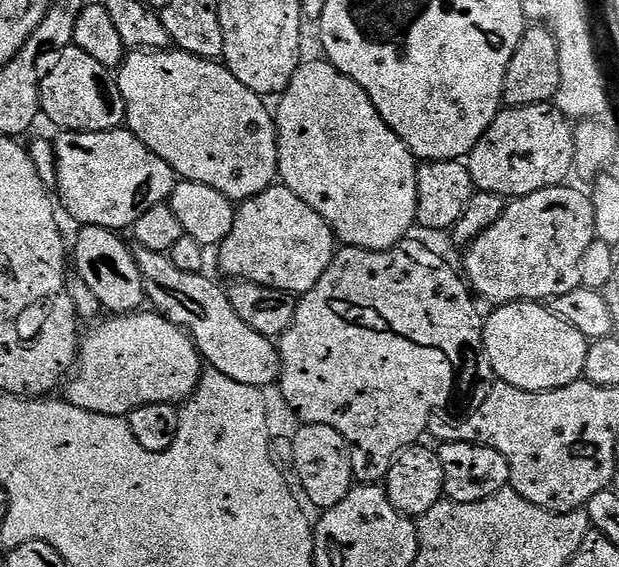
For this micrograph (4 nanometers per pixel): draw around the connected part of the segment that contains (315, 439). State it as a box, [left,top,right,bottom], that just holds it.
[291,424,355,511]

